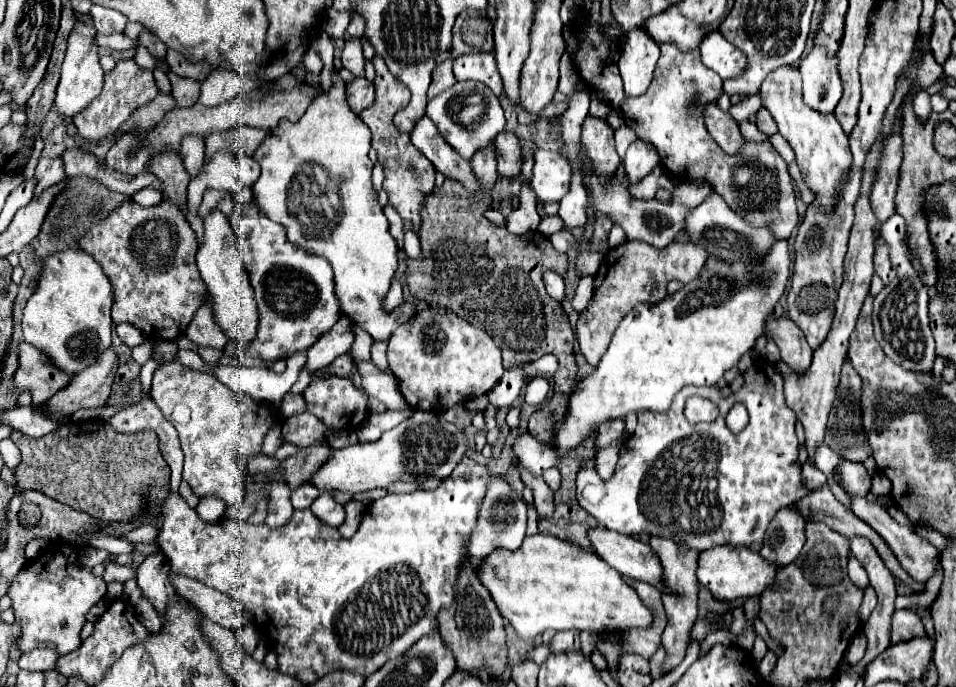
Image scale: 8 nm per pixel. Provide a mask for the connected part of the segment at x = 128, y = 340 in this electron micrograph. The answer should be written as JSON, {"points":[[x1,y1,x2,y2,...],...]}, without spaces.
{"points":[[118,324,118,326,116,326,116,334,118,334,118,338,120,338,126,346,130,346,130,348,134,348,134,346,138,346,138,344,144,342,142,332,138,332,138,328,132,326,132,324]]}

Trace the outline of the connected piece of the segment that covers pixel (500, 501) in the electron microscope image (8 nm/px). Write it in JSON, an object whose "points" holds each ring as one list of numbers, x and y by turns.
{"points":[[492,476,482,508,478,512,478,524,472,530,472,536,468,542,468,550,472,558,480,562,498,548,516,550,520,548,524,536,526,536,526,504,522,500,516,500,516,492,510,490,510,484,504,480,504,476]]}

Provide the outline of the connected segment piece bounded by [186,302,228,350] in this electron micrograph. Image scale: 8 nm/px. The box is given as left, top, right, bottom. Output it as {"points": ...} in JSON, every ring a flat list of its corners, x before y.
{"points":[[202,304,198,308,198,312,194,314,192,322,186,328,186,336,196,344,196,346,210,346,210,348,218,348,224,350,228,338,224,338,224,332,218,328,218,324,214,322,214,314,208,304]]}

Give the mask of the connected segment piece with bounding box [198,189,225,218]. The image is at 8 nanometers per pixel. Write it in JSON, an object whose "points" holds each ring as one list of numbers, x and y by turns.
{"points":[[208,189,204,196,201,205,198,208,198,215,203,218,207,216,212,209,214,209,219,202,223,199,225,192]]}

